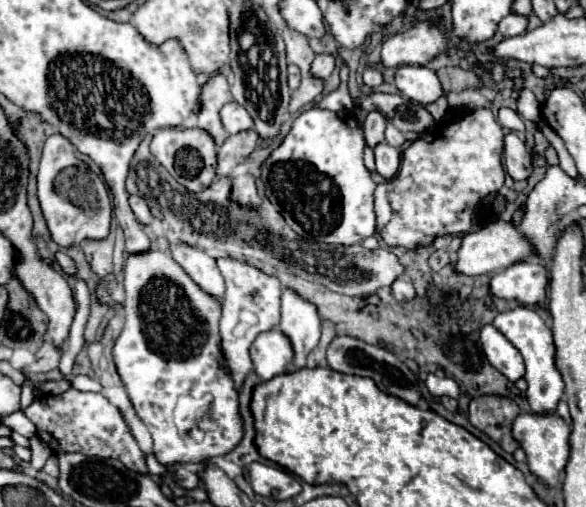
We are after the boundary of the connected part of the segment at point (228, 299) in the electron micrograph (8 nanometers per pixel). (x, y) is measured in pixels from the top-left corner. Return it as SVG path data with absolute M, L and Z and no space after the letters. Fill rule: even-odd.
M218 258L218 268L226 280L226 292L222 302L222 318L220 318L220 334L222 334L222 352L226 358L226 366L234 376L236 388L240 388L244 376L252 370L250 346L260 332L272 330L280 324L280 294L282 284L276 276L262 272L260 268L234 260L234 258Z

